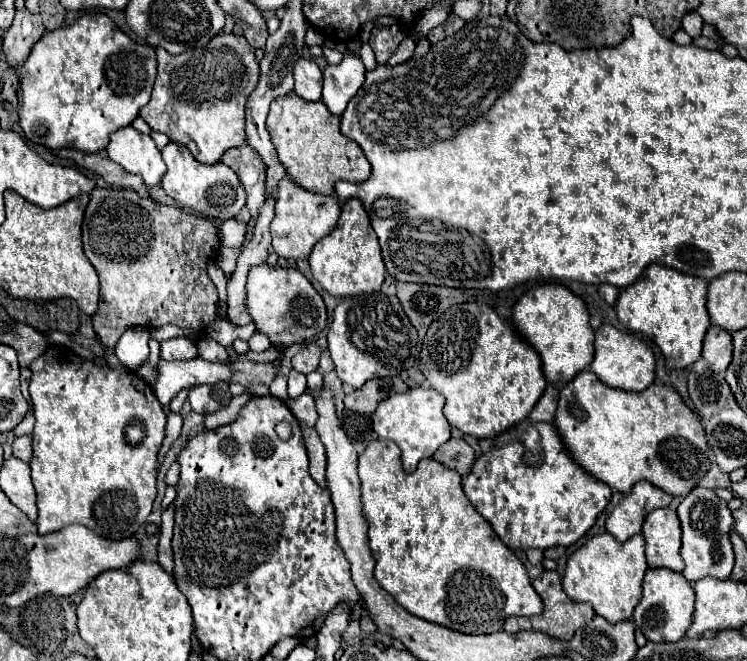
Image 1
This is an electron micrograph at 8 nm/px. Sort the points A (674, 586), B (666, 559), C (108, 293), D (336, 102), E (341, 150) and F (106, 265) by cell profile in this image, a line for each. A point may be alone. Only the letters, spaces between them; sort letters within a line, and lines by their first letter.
A
B
C F
D
E

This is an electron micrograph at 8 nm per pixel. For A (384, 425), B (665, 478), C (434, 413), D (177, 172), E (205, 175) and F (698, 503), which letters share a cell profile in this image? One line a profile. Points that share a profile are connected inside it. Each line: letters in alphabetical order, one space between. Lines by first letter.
A C
B
D E
F

